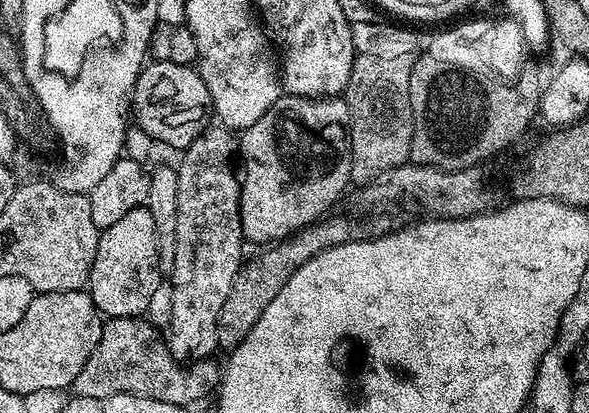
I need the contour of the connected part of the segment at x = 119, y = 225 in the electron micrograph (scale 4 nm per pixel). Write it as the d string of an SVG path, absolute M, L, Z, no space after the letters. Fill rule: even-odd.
M146 206L132 208L112 228L101 231L96 244L96 260L92 260L92 272L88 292L96 304L98 313L111 318L137 318L145 315L154 293L158 290L158 233L156 220Z

